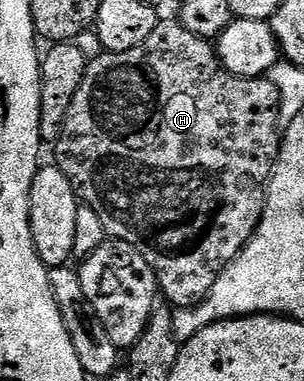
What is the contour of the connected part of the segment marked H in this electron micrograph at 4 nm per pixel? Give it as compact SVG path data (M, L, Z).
M183 28L176 30L168 30L163 32L157 32L144 41L142 46L134 48L133 50L127 50L121 54L110 54L107 52L101 53L101 58L93 57L88 64L88 75L85 77L84 83L81 84L80 90L74 96L72 101L72 107L68 109L68 115L64 121L64 130L60 134L59 142L55 143L54 150L56 150L56 158L54 158L55 165L59 166L60 170L70 180L70 184L76 190L77 199L83 205L94 208L94 212L98 212L98 216L102 220L104 225L104 233L109 239L119 240L122 242L129 242L132 246L138 246L141 248L147 248L153 255L157 254L157 258L154 258L154 265L156 267L156 276L158 279L159 289L173 302L173 307L176 308L188 308L193 304L199 303L201 300L207 298L211 293L217 281L220 279L220 274L235 259L244 251L244 245L252 238L256 233L262 216L264 215L264 201L268 198L268 183L275 171L276 161L280 158L280 144L282 141L282 119L280 117L280 93L274 83L268 81L267 77L263 78L239 78L234 76L230 71L220 63L220 56L216 53L215 45L207 38L199 38L192 30L185 30Z

